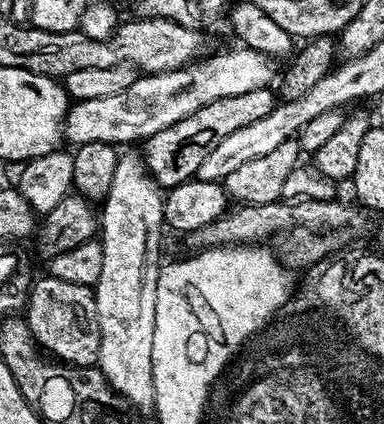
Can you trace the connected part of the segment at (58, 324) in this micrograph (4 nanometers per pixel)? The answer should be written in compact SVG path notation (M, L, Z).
M49 274L43 276L43 280L33 281L30 299L24 309L24 319L34 335L34 341L55 361L76 368L95 367L100 350L100 322L96 318L93 287L64 282Z

